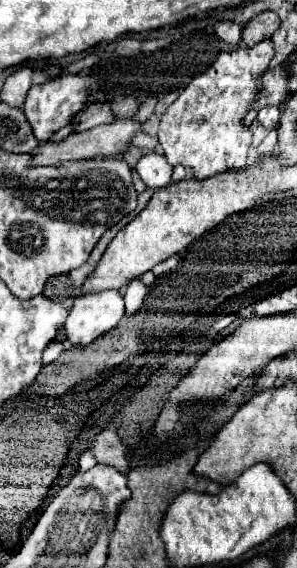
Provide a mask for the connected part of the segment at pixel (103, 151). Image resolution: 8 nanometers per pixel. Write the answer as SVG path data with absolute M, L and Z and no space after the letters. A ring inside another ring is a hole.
M128 116L128 118L116 118L112 124L100 124L94 126L90 130L84 132L74 132L70 136L66 136L60 142L46 142L40 144L38 150L34 150L34 160L36 164L42 166L54 166L60 164L64 160L82 160L82 158L98 158L98 156L116 156L122 154L130 148L130 140L142 132L142 122L136 120L136 116Z

